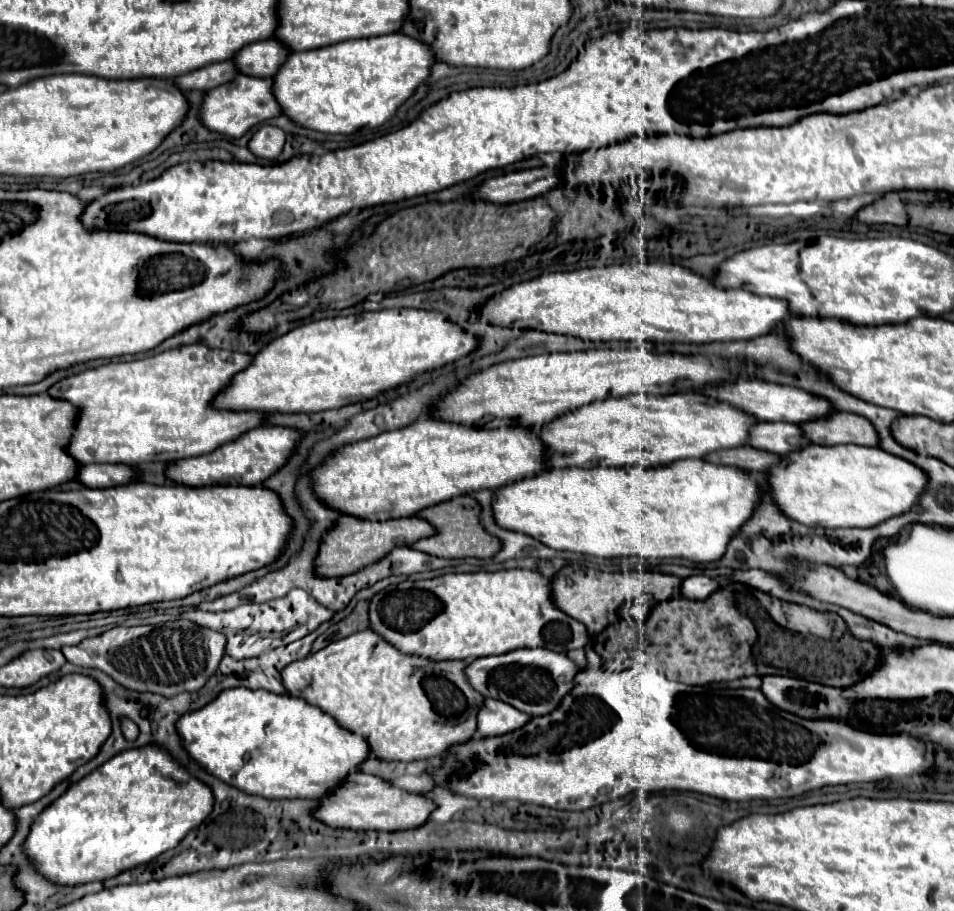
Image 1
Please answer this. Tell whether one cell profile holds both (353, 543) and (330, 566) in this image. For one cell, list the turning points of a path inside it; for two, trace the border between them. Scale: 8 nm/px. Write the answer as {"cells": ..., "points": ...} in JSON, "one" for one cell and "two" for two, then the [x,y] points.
{"cells":"one","points":[[346,562]]}

